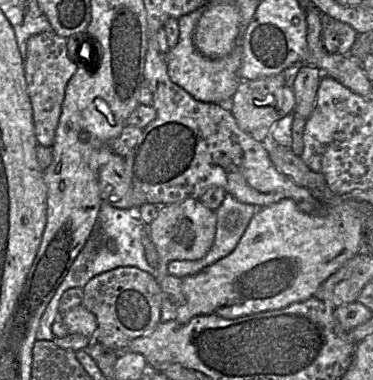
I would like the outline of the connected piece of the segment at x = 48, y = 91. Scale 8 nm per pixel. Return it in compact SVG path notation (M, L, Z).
M43 32L31 36L26 43L24 61L25 81L30 98L35 136L39 145L51 147L59 123L66 86L75 73L77 64L67 54L67 38Z

